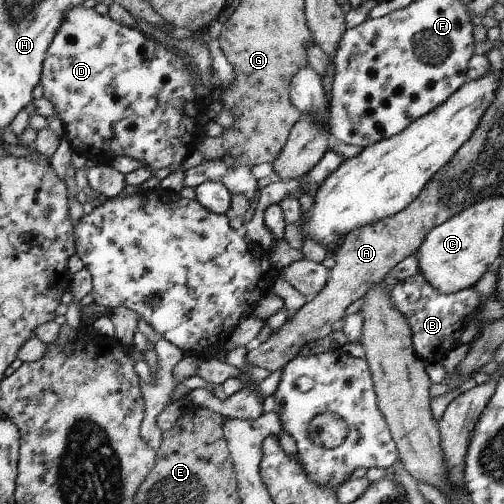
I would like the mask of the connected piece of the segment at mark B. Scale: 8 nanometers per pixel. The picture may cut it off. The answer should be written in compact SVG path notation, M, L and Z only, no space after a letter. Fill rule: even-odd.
M419 272L412 277L397 281L397 284L391 286L389 291L389 300L393 308L407 320L407 326L411 332L412 349L425 364L440 362L451 348L460 344L459 336L466 325L465 316L479 310L481 306L479 302L484 299L475 292L474 286L453 294L441 294L435 288L431 288ZM411 280L419 288L417 294L411 294Z

